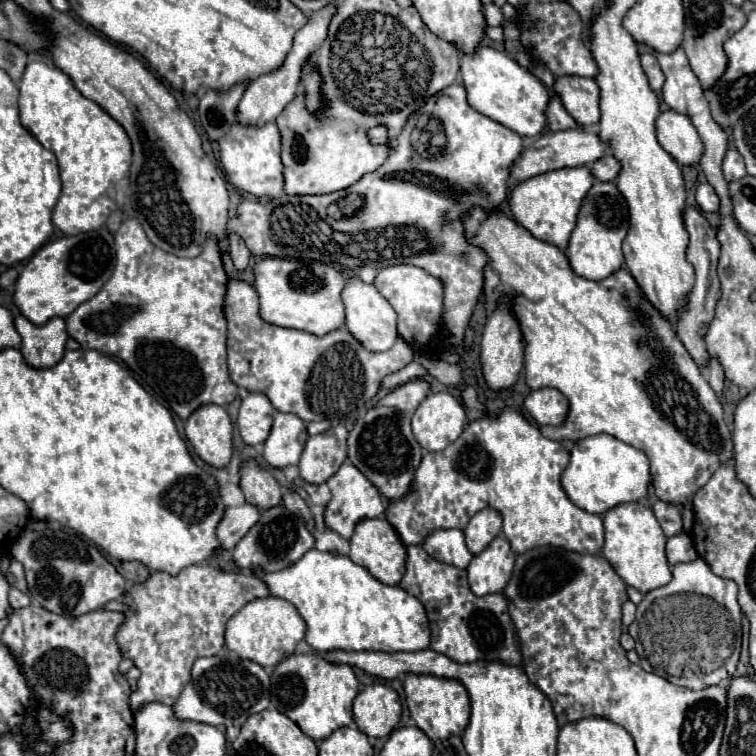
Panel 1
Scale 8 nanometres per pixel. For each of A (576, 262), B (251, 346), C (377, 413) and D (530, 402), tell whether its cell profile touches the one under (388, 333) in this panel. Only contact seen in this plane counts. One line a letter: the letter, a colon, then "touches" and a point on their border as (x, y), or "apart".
A: apart
B: touches (364, 346)
C: apart
D: apart

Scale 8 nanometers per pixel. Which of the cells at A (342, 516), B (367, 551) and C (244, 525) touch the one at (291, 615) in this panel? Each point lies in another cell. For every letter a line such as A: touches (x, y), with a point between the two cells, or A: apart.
A: apart
B: apart
C: apart

